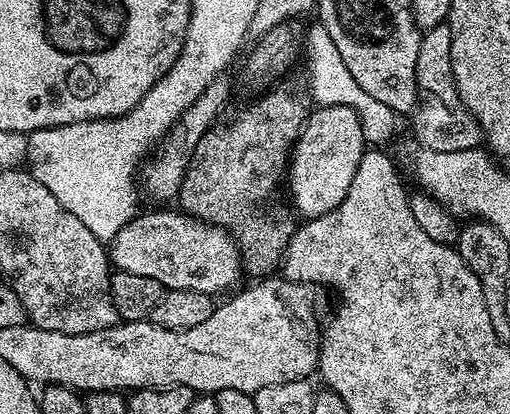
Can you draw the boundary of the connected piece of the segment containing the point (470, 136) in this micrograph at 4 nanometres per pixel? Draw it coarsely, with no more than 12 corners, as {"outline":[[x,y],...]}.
{"outline":[[451,32],[422,33],[411,121],[435,152],[478,149],[451,72]]}

